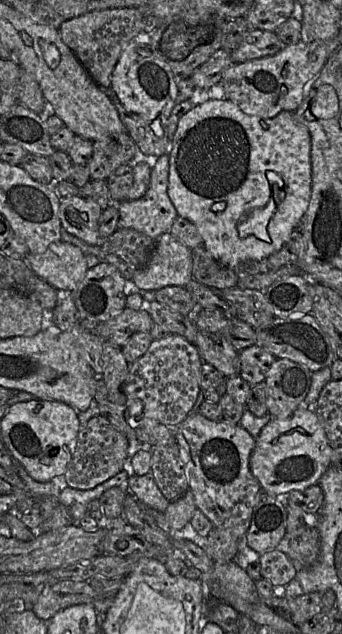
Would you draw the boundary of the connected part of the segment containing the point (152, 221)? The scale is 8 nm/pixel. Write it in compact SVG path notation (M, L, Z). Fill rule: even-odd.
M164 154L151 163L150 185L143 197L118 203L118 229L130 228L142 232L156 240L171 227L178 213L168 196L169 154Z

